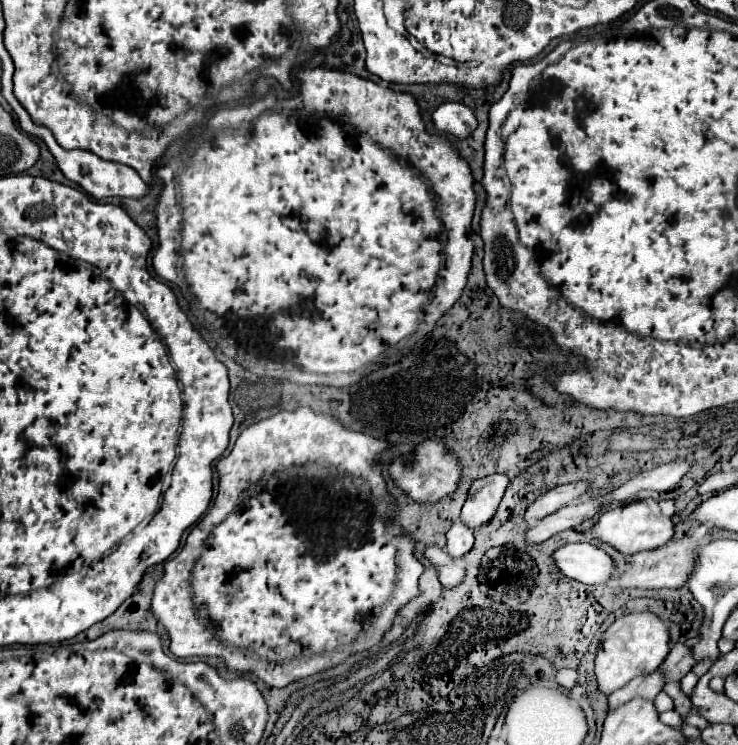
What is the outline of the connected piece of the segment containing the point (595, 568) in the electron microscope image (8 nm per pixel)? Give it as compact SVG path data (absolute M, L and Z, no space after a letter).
M571 543L555 551L555 563L563 575L585 585L607 583L613 577L615 563L599 547L591 543Z

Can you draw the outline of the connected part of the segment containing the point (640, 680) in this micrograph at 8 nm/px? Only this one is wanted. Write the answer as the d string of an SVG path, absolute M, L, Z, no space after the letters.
M659 671L649 673L645 677L635 677L625 687L621 687L621 689L617 689L617 691L613 691L609 695L609 711L613 711L615 707L619 707L619 705L623 705L623 703L627 703L627 701L631 701L635 697L653 701L655 695L663 689L663 683L665 681L663 681L663 677L661 677Z

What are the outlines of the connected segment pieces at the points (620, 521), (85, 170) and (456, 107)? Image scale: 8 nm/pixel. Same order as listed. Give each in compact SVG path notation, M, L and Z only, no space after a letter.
M649 499L649 501L633 501L625 507L605 511L595 525L595 533L601 541L613 545L617 551L625 555L635 555L639 551L653 551L663 547L673 539L675 531L673 531L673 521L661 513L657 501Z
M37 125L37 139L41 139L45 145L49 145L49 141L53 141L53 157L57 167L61 169L61 173L73 181L79 183L89 195L93 195L95 199L107 199L107 197L123 197L123 199L143 199L145 195L149 195L149 185L145 181L141 181L141 177L137 175L137 171L125 167L125 165L117 165L113 161L101 161L97 157L91 157L91 153L81 153L81 151L65 151L57 145L53 133L49 133L49 129L43 129L41 125Z
M443 103L431 119L437 131L449 133L457 139L467 139L477 127L473 111L463 103Z

